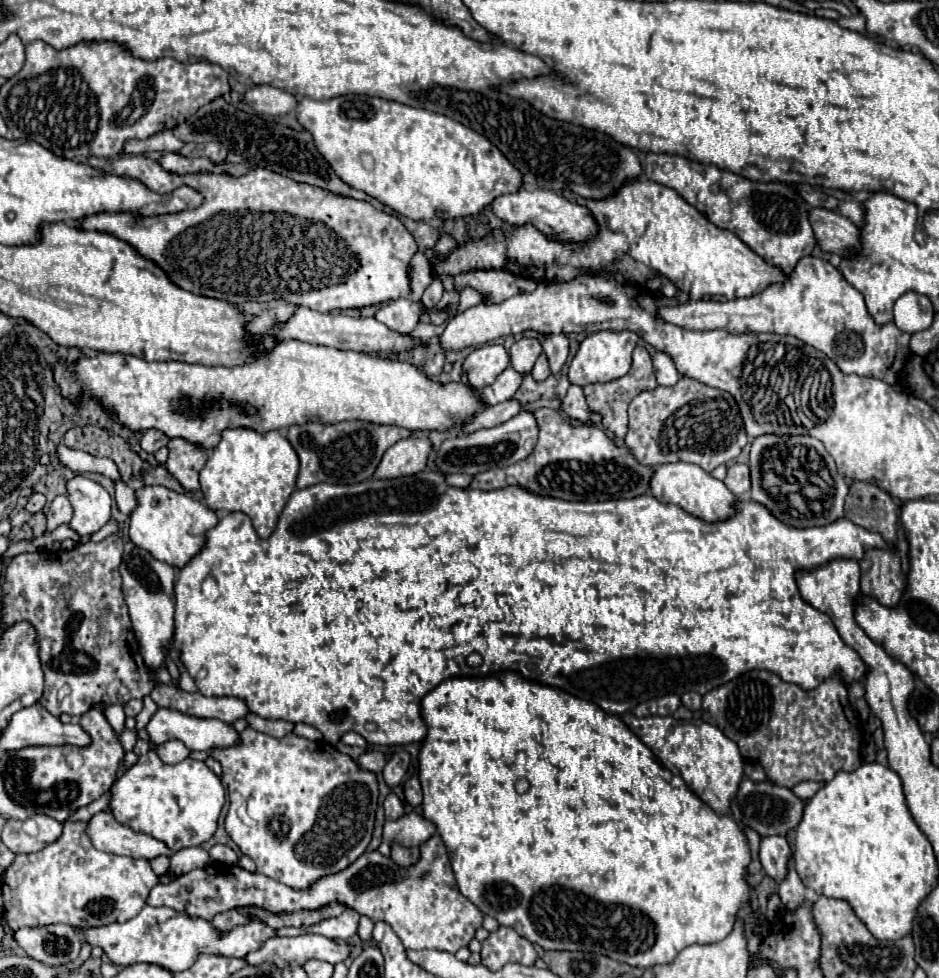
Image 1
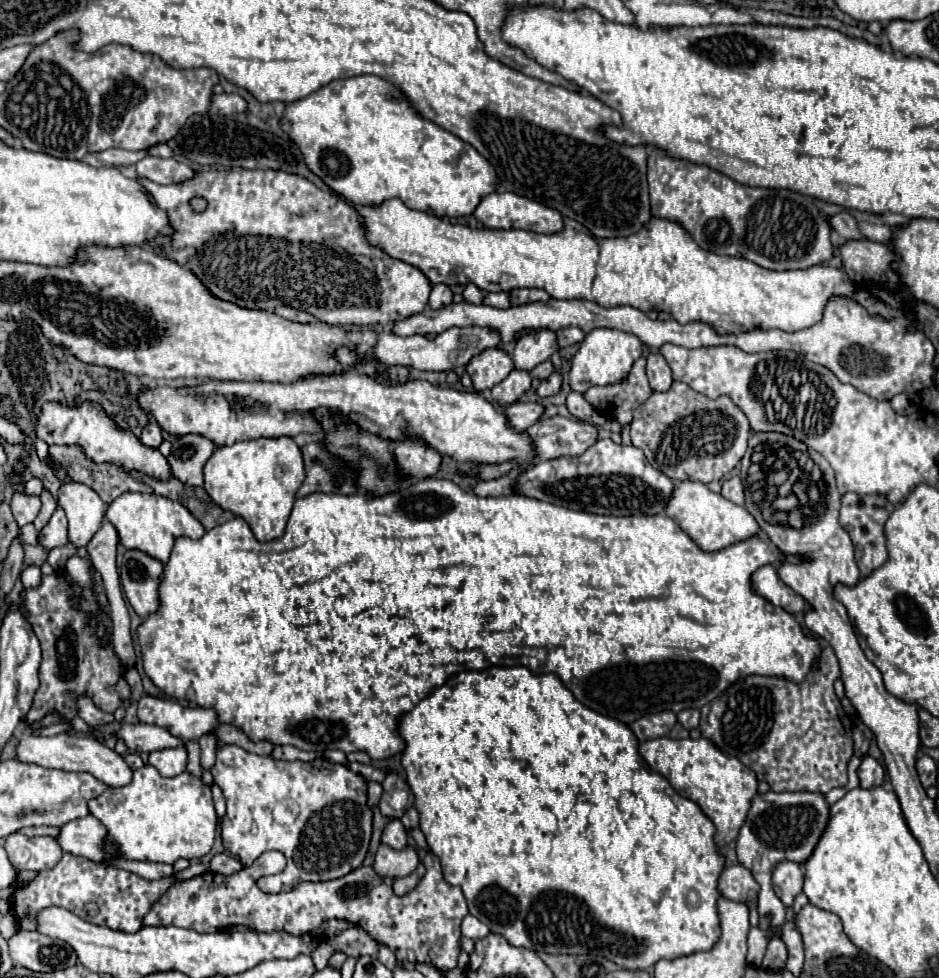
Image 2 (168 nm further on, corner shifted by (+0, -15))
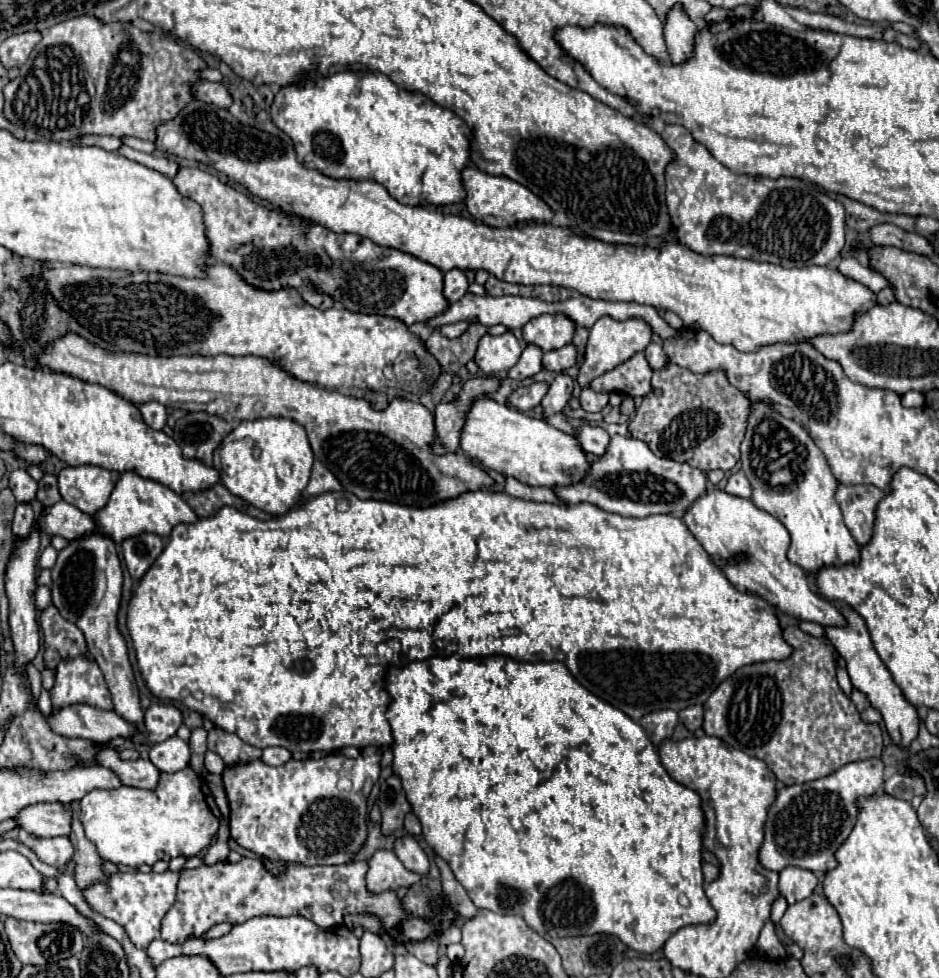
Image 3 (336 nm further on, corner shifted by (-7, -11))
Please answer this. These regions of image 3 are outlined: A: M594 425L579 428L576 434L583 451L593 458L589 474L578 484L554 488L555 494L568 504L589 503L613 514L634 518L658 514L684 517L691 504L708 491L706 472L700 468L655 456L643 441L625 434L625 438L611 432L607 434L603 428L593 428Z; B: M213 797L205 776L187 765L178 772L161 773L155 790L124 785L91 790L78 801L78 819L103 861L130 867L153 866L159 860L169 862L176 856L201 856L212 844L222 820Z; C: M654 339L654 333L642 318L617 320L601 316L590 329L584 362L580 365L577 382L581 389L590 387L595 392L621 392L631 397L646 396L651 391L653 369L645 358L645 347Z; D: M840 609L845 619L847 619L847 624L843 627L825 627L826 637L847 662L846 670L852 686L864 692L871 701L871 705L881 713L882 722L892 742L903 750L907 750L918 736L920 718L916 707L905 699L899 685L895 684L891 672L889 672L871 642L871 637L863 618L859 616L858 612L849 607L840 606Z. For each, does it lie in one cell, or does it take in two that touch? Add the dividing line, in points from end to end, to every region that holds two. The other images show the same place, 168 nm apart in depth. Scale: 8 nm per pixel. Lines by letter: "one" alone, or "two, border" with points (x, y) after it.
A: two, border (611, 434), (604, 453), (593, 460)
B: one
C: two, border (643, 351), (636, 351), (627, 359), (604, 371), (589, 384), (590, 386)
D: one

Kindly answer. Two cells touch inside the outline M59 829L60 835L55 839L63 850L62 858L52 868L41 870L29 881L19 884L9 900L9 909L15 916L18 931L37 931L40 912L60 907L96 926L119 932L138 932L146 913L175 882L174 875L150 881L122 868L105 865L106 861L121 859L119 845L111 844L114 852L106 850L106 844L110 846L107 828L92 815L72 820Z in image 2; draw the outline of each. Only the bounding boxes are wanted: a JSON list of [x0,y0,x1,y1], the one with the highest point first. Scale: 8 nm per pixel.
[[55,815,121,864],[9,852,174,933]]

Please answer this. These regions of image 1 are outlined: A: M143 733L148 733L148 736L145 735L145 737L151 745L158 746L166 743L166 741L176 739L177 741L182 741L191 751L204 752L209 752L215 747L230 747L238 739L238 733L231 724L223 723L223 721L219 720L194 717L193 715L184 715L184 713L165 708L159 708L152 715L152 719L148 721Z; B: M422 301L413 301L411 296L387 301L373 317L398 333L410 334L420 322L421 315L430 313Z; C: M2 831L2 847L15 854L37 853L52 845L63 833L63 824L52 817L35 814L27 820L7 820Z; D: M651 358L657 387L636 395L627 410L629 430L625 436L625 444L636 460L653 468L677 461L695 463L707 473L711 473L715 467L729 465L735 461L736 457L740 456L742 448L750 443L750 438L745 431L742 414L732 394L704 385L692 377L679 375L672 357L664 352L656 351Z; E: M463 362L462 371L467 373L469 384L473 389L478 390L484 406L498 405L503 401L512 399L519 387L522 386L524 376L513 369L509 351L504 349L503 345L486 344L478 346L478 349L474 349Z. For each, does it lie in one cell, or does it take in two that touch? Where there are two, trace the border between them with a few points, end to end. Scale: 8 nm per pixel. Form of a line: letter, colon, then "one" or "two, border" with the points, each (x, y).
A: one
B: one
C: one
D: two, border (681, 376), (674, 384), (669, 386), (657, 385)
E: two, border (510, 366), (490, 384), (478, 391)

